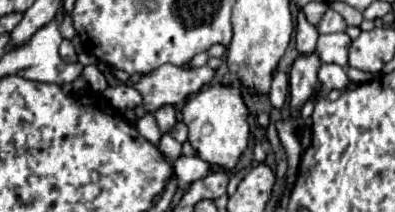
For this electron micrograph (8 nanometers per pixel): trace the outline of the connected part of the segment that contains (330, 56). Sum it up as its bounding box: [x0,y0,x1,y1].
[317,32,351,66]

